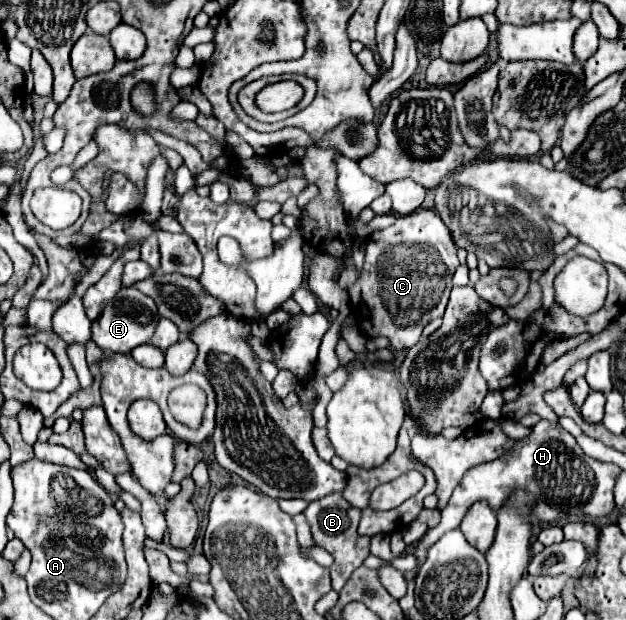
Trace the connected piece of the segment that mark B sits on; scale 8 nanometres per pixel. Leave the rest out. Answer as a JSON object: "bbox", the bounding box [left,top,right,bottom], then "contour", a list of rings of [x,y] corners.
{"bbox":[304,492,370,592],"contour":[[[332,492],[330,496],[324,496],[322,500],[314,500],[308,504],[308,508],[304,510],[304,516],[310,522],[314,540],[320,548],[328,550],[334,556],[334,566],[332,566],[332,590],[340,592],[342,586],[346,584],[346,580],[350,578],[350,574],[362,566],[362,562],[366,560],[368,552],[368,544],[370,538],[368,536],[360,536],[356,532],[358,528],[358,520],[360,520],[360,510],[350,506],[344,496],[340,492]]]}

